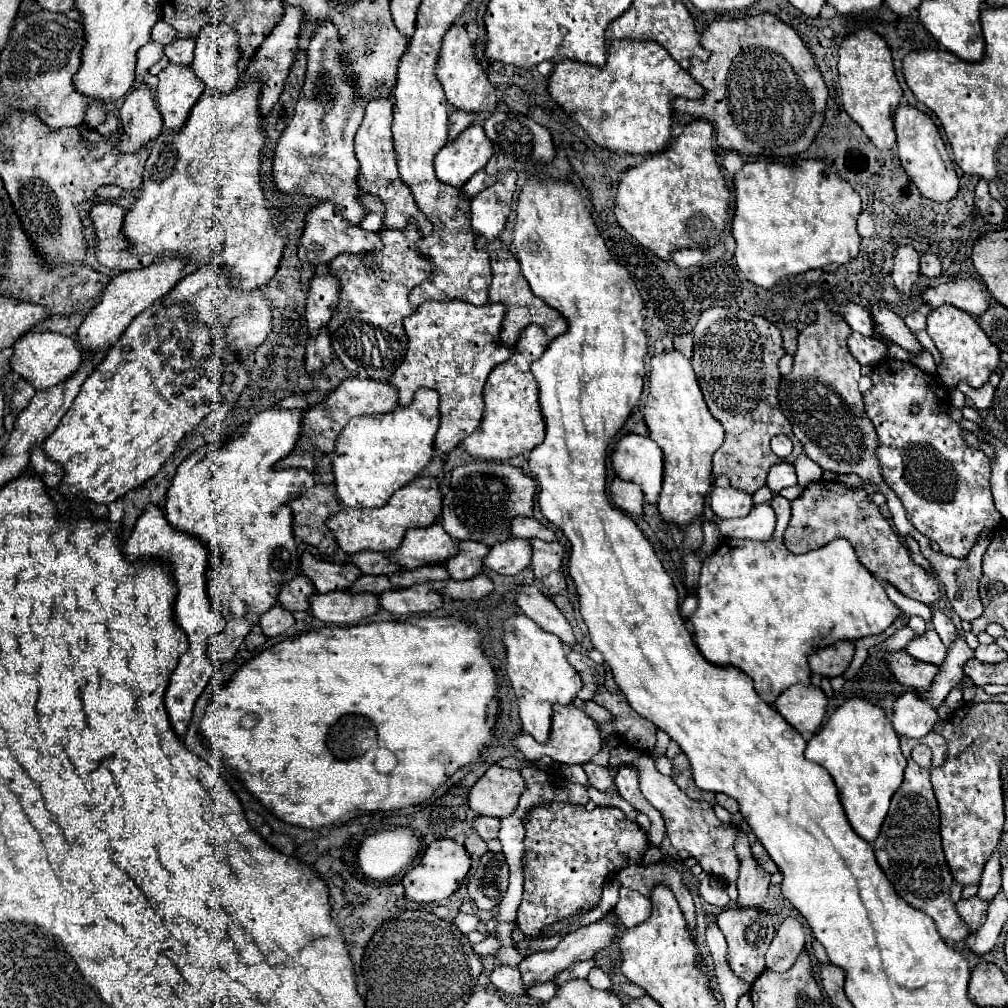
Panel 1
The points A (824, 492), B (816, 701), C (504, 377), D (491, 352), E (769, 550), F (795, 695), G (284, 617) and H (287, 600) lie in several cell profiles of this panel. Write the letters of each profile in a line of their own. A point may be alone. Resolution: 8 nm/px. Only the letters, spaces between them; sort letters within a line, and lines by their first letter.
A
B F
C
D
E
G
H

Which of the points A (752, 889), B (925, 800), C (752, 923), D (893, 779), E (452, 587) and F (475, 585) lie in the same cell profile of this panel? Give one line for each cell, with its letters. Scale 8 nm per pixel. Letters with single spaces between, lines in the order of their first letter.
A
B
C
D
E F

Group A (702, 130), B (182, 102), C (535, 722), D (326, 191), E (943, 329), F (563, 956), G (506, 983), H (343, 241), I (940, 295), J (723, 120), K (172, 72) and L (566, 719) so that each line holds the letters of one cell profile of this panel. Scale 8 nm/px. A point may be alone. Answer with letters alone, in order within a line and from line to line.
A
B K
C
D
E
F
G
H
I
J
L

